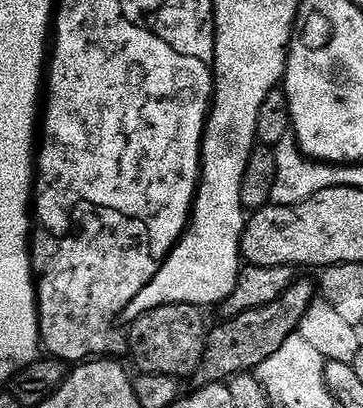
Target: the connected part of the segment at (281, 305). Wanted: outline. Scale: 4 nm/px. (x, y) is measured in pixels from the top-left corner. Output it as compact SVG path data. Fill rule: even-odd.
M295 279L275 303L259 307L255 311L243 311L237 317L222 320L208 330L205 350L199 370L200 380L205 383L225 383L240 373L253 373L265 359L270 359L289 336L296 334L301 320L315 300L315 285Z

